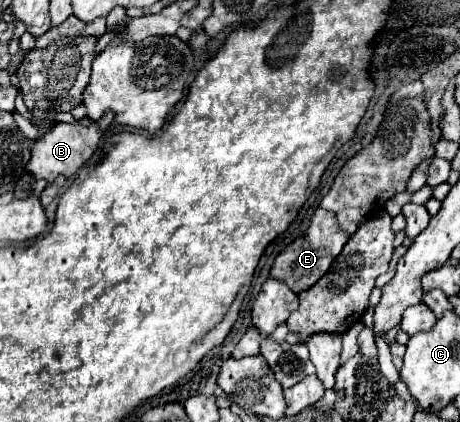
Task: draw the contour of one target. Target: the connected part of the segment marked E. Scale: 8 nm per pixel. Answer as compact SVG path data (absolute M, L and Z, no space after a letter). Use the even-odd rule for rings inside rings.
M317 208L311 222L309 222L309 228L305 230L305 234L299 236L297 240L293 240L275 258L275 262L271 266L271 278L277 278L277 280L285 282L295 294L299 294L299 292L311 288L315 282L319 282L323 278L323 274L331 268L333 260L339 256L339 252L343 250L347 240L349 240L349 234L339 230L335 214L331 214L323 208Z

